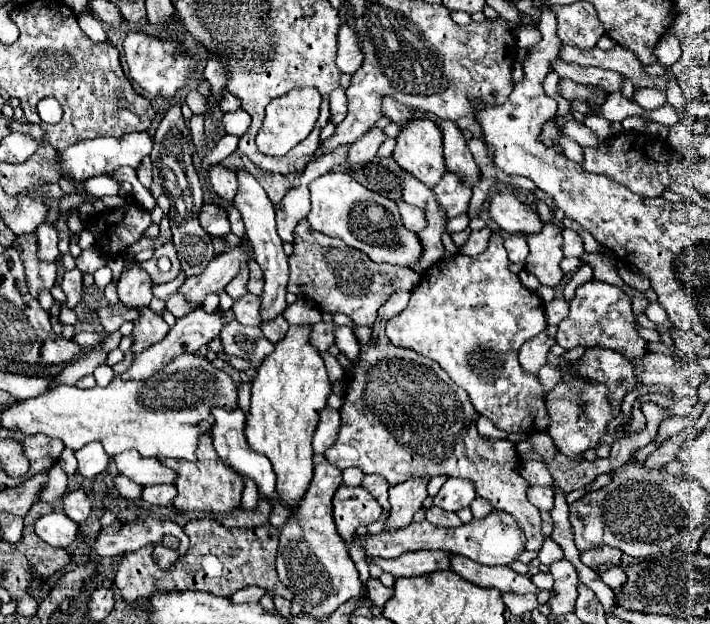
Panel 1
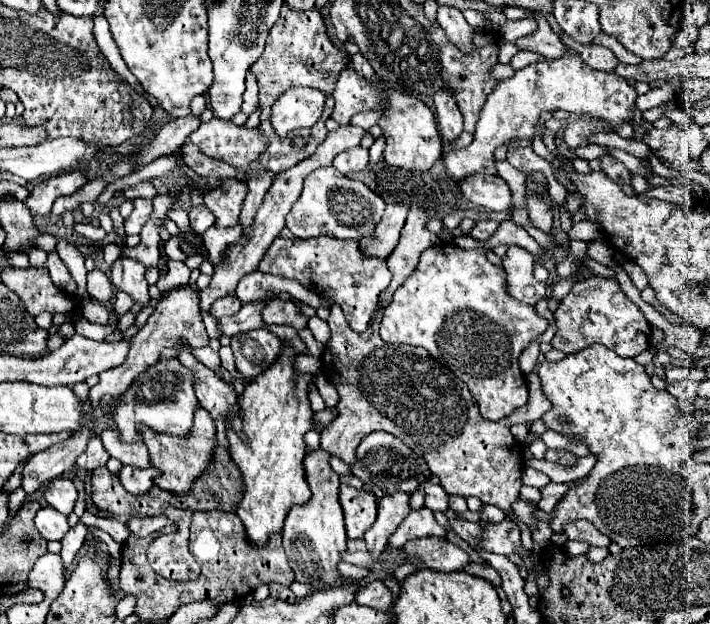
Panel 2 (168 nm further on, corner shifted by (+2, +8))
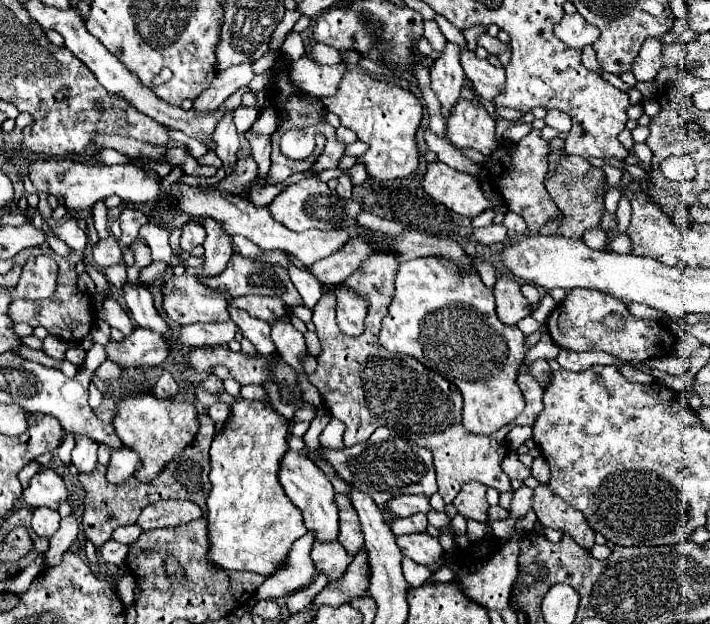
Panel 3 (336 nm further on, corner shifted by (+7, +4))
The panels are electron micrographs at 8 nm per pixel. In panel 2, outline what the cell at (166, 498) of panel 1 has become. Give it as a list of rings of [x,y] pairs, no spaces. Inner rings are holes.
[[[125,464],[117,476],[123,488],[129,490],[131,494],[145,494],[145,490],[153,486],[153,478],[157,474],[159,474],[157,468],[131,468],[129,464]]]

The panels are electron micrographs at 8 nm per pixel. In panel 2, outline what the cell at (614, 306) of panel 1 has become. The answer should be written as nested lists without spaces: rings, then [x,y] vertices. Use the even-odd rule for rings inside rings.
[[[591,276],[583,282],[577,282],[555,310],[555,322],[559,330],[551,344],[565,354],[575,354],[593,344],[603,344],[619,356],[633,358],[651,346],[651,324],[639,306],[623,294],[615,278]]]

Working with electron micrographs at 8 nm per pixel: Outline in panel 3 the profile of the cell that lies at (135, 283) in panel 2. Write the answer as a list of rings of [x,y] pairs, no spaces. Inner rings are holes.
[[[116,238],[102,240],[94,246],[94,262],[100,268],[108,268],[108,266],[122,262],[122,250],[120,250]]]

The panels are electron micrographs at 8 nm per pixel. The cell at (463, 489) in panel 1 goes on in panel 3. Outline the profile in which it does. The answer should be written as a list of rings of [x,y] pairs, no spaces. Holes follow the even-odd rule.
[[[416,494],[416,496],[398,496],[398,498],[390,500],[386,508],[394,516],[398,516],[398,518],[412,516],[412,514],[418,514],[418,512],[424,512],[424,514],[432,512],[430,498],[428,496],[422,496],[422,494]]]

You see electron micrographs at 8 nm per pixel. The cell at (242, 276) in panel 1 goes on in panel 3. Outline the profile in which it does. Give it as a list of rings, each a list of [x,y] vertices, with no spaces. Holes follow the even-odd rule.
[[[248,134],[246,138],[252,148],[252,158],[258,164],[258,178],[266,178],[270,170],[270,136]]]

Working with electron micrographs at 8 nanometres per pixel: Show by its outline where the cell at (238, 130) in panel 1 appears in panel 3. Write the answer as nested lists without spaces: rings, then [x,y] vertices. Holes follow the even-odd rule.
[[[264,96],[258,98],[258,106],[256,106],[256,108],[238,106],[238,108],[234,110],[234,124],[236,124],[236,128],[238,128],[240,134],[244,134],[244,132],[252,126],[252,122],[256,120],[256,116],[258,116],[258,112],[260,112],[262,106],[264,106]]]

